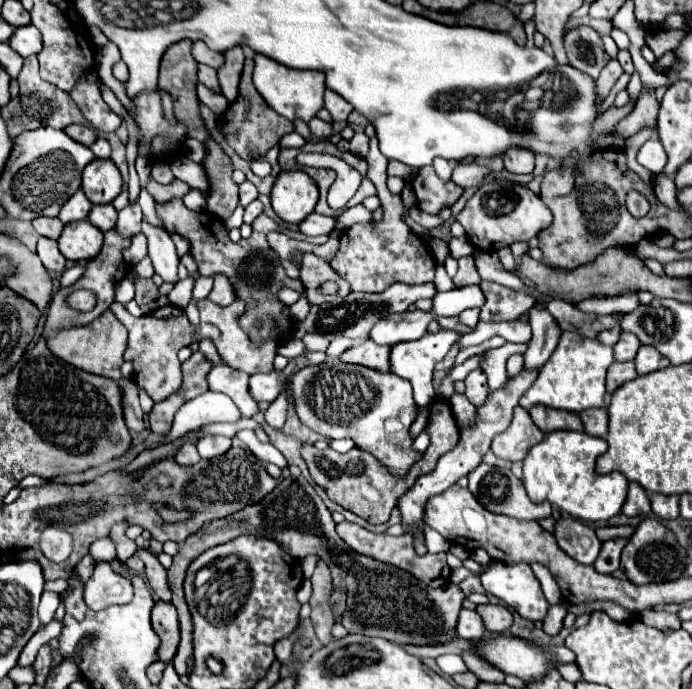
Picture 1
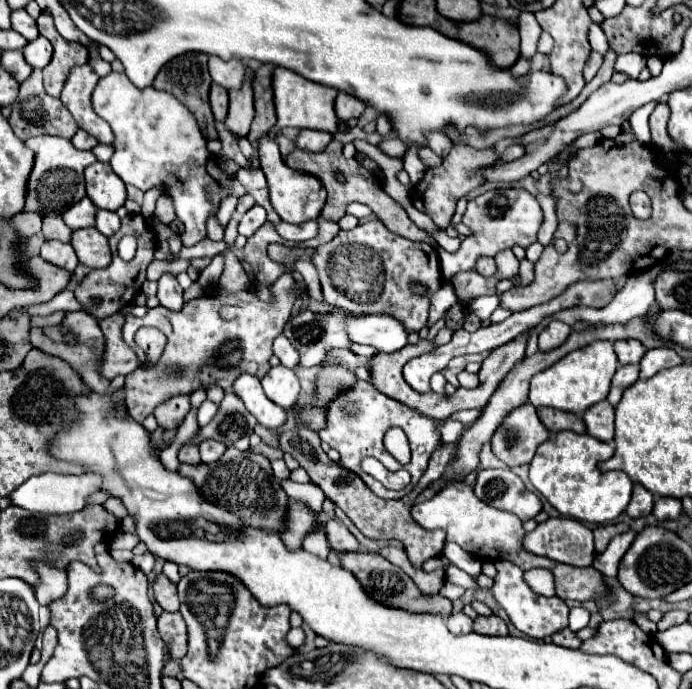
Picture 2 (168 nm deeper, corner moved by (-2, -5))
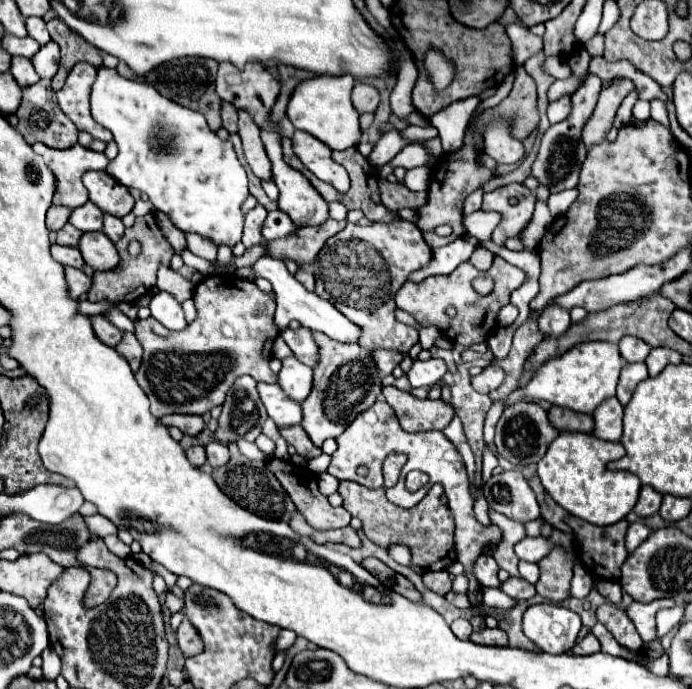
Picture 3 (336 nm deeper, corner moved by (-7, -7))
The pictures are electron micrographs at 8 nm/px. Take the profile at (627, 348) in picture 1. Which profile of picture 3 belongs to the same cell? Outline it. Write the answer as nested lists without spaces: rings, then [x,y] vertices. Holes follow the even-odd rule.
[[[623,337],[619,341],[619,351],[627,363],[637,363],[637,361],[647,359],[651,347],[645,341],[641,341],[639,337]]]

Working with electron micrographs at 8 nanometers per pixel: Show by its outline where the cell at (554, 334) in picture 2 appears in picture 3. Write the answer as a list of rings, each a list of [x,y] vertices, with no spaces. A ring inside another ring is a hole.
[[[557,305],[545,307],[545,317],[539,321],[539,329],[545,337],[561,337],[569,329],[569,313],[565,309],[557,309]]]

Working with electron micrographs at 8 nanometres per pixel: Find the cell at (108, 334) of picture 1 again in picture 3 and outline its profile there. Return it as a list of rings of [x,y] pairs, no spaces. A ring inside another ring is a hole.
[[[123,331],[123,339],[121,339],[121,343],[119,343],[115,349],[117,349],[119,355],[123,355],[123,357],[127,359],[127,363],[131,365],[131,369],[133,369],[133,373],[135,373],[135,371],[139,369],[139,365],[141,365],[141,355],[143,355],[141,345],[139,345],[135,333]]]

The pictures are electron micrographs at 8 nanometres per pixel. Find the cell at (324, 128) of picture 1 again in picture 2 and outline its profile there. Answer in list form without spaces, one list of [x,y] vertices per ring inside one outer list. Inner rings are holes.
[[[304,129],[298,133],[298,137],[294,139],[294,145],[302,151],[310,151],[310,153],[320,153],[326,149],[326,145],[332,141],[332,135],[326,135],[322,131],[310,131]]]

